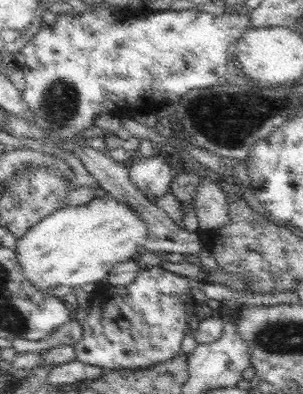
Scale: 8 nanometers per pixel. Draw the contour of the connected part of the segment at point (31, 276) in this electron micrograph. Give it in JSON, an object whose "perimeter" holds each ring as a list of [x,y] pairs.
{"perimeter":[[[109,195],[80,206],[57,209],[16,239],[17,262],[24,277],[41,292],[68,286],[75,290],[90,283],[103,284],[115,263],[129,261],[147,241],[147,224],[135,209]]]}

